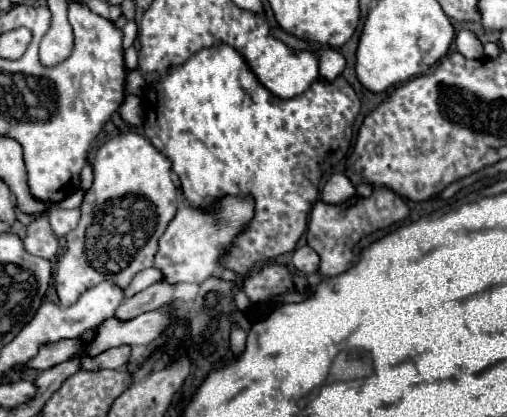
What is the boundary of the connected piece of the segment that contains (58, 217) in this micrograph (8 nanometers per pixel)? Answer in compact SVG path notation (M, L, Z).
M53 207L48 212L48 219L53 233L58 237L66 236L80 221L80 209L58 209Z

